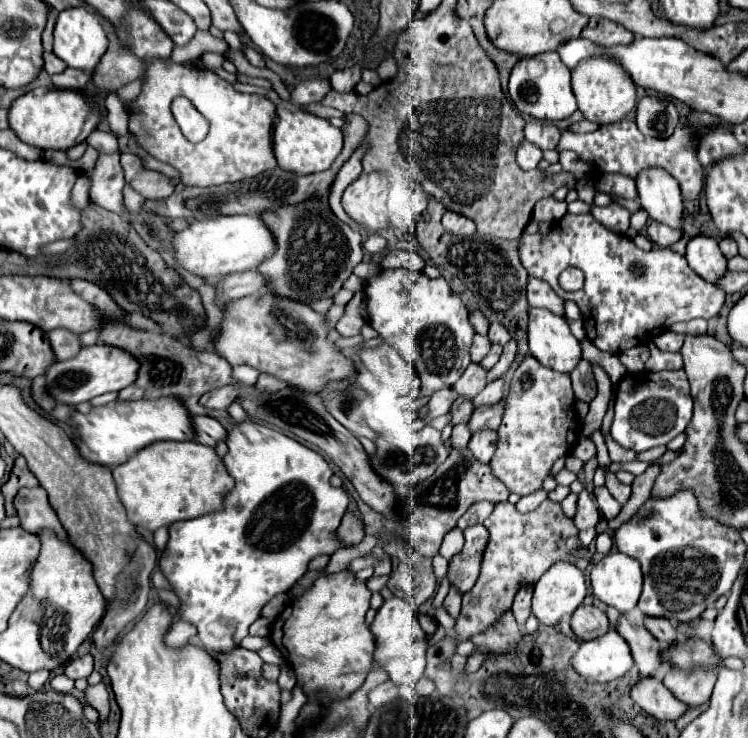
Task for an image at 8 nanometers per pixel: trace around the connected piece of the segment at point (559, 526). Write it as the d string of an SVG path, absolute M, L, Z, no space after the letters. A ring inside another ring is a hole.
M549 498L529 514L517 512L515 506L509 502L499 502L483 524L489 530L489 544L483 554L481 572L475 588L463 594L463 606L455 626L459 640L467 640L469 636L479 634L487 626L491 626L501 616L501 612L511 608L515 592L523 584L535 584L551 564L567 560L585 570L591 562L575 560L571 556L571 552L579 546L577 528L573 526L573 520L563 514L561 506L557 502L551 502Z

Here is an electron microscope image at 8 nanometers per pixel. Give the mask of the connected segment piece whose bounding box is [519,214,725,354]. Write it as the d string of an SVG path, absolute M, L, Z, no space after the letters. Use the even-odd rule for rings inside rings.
M565 214L561 220L553 222L551 232L547 236L523 234L521 246L519 246L519 256L521 256L521 264L525 266L529 276L545 280L561 298L577 302L577 306L583 314L587 338L599 350L607 350L613 354L621 354L633 346L649 344L655 336L665 332L673 322L681 322L681 320L687 322L693 318L709 320L721 310L721 306L725 302L725 292L715 288L713 284L701 280L701 276L697 276L689 268L685 256L671 252L669 248L653 248L649 252L643 252L633 244L633 240L607 230L603 224L593 220L591 214L579 214L579 216ZM637 262L645 266L643 276L635 276L631 272L631 266ZM569 266L575 266L585 274L585 286L577 292L565 292L563 288L559 288L559 282L557 282L559 274Z

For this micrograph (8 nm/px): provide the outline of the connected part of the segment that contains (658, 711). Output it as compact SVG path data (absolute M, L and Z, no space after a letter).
M641 676L631 686L629 696L635 704L639 704L647 714L655 716L657 720L677 720L687 710L685 704L681 704L655 676Z

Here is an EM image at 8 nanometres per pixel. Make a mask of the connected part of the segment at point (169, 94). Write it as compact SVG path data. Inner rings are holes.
M139 8L129 10L127 22L133 54L149 62L145 70L143 92L137 96L137 106L141 112L129 118L129 130L149 154L179 170L181 182L185 186L215 186L225 182L239 182L277 166L269 142L269 130L275 118L275 104L271 100L257 94L241 94L229 82L209 70L183 68L181 64L165 62L165 58L173 50L173 42ZM175 96L189 98L193 106L197 106L201 116L209 122L211 132L203 142L189 144L189 140L185 140L185 136L181 134L169 110Z

